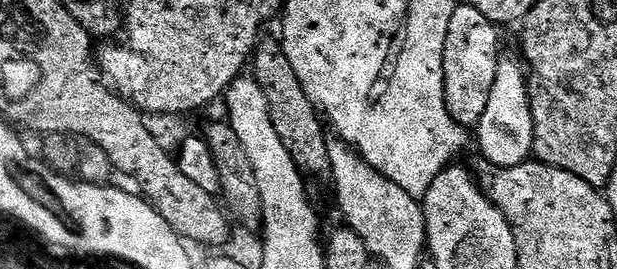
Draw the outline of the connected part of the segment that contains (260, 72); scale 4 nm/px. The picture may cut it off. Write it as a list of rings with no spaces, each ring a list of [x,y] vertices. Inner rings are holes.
[[[264,36],[255,47],[253,54],[253,76],[256,83],[265,91],[265,103],[269,103],[269,119],[273,119],[273,128],[277,131],[281,143],[285,143],[285,151],[295,160],[295,166],[304,174],[330,174],[329,137],[323,134],[325,121],[315,104],[305,95],[305,87],[301,87],[301,79],[297,79],[297,71],[293,71],[293,63],[285,55],[282,44],[271,37]]]

